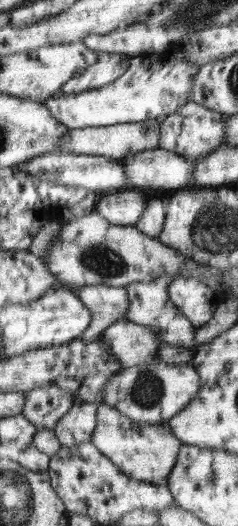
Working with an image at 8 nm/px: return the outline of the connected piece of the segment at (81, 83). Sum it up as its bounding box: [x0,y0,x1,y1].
[59,53,132,93]

